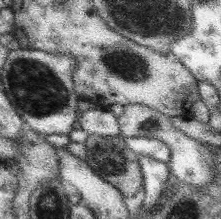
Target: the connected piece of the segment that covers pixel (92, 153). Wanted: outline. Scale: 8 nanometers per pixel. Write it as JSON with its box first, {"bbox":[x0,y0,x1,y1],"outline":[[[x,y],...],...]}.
{"bbox":[84,136,142,197],"outline":[[[86,136],[84,160],[89,168],[109,182],[123,197],[132,197],[142,189],[138,156],[120,136]]]}

